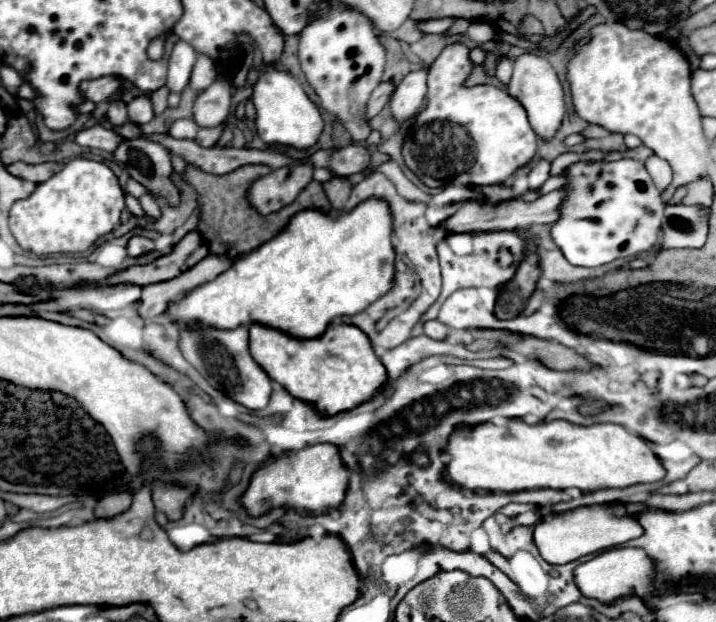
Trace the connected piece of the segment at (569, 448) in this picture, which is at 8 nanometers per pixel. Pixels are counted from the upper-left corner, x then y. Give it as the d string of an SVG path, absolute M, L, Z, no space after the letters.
M510 419L506 427L482 423L472 429L454 431L444 451L452 457L446 465L448 477L464 489L514 493L524 489L576 487L588 493L636 483L656 483L666 475L666 469L650 445L614 423L590 427L572 425L568 421L526 425L520 419Z

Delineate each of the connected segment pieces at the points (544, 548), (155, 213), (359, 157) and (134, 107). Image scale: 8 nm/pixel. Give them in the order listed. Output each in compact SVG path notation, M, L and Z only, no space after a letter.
M608 503L608 505L578 507L566 513L544 517L538 525L534 525L532 539L540 557L544 557L546 563L564 565L584 555L618 547L640 535L644 535L644 529L640 529L638 515L630 513L624 503Z
M144 193L138 201L140 201L144 213L146 213L150 219L158 219L158 217L160 217L160 207L158 207L156 199L154 199L150 193Z
M348 145L338 151L316 151L310 159L310 163L318 167L326 167L332 171L332 175L338 177L350 177L354 173L362 173L370 165L370 153L362 145Z
M136 97L132 103L128 103L128 117L130 117L132 123L138 123L138 125L148 123L148 121L154 117L150 99L146 99L146 97Z

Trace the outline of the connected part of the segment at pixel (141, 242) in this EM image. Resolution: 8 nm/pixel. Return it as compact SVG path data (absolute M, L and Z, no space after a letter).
M134 235L128 243L128 255L130 257L140 257L140 255L146 255L150 251L154 251L154 241L146 239L142 235Z

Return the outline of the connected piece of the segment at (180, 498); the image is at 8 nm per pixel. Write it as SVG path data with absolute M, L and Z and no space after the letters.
M154 483L152 487L152 499L154 507L168 517L168 521L178 521L182 517L184 507L192 499L190 489L174 487L174 485L164 485L164 483Z

